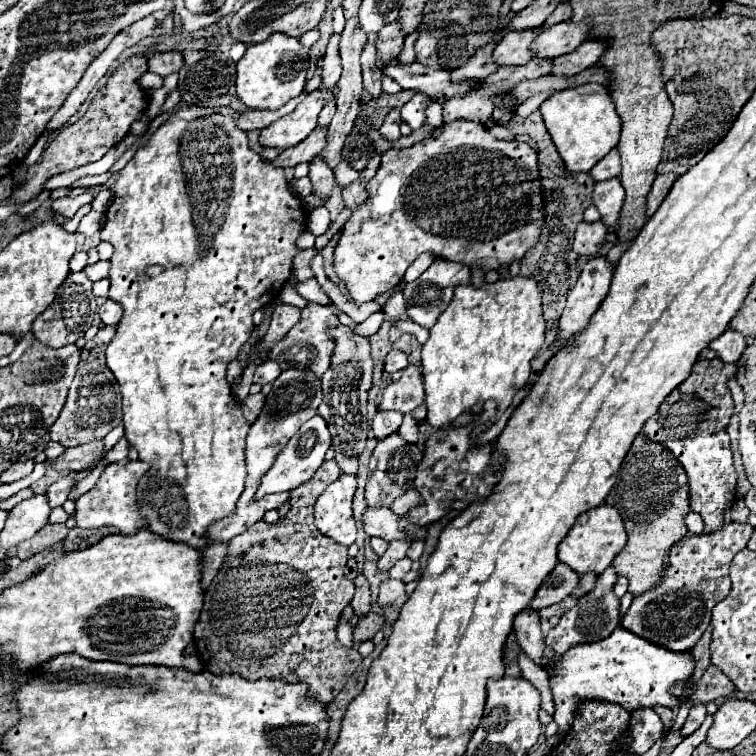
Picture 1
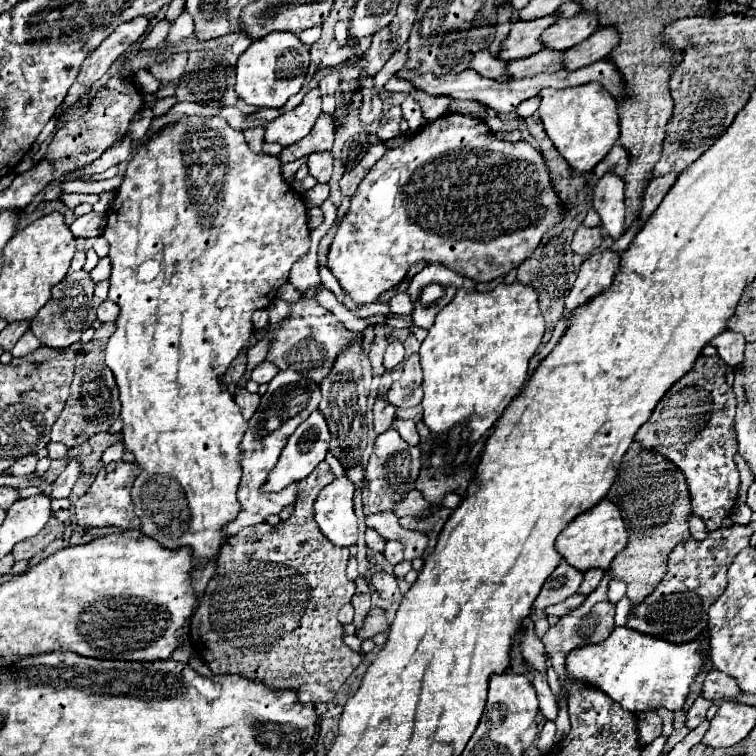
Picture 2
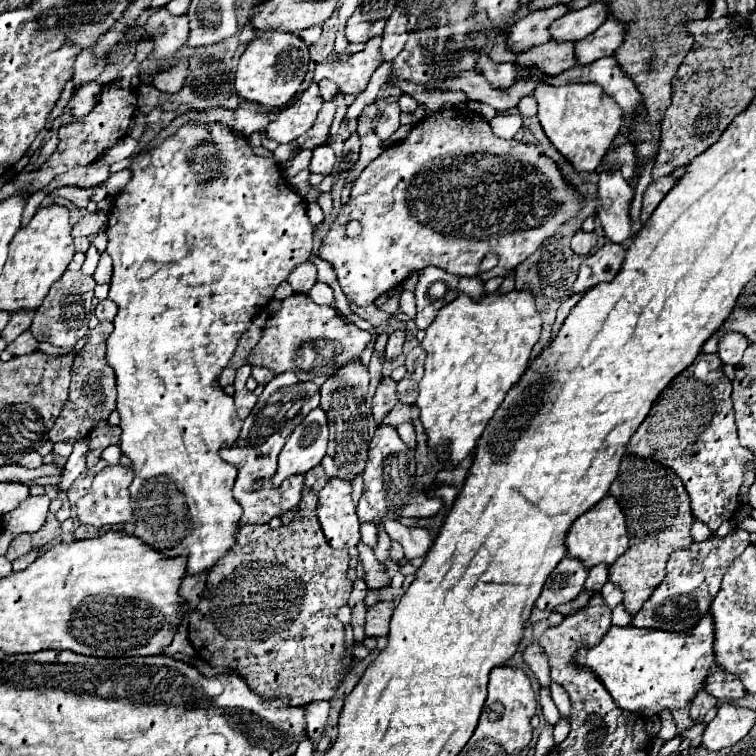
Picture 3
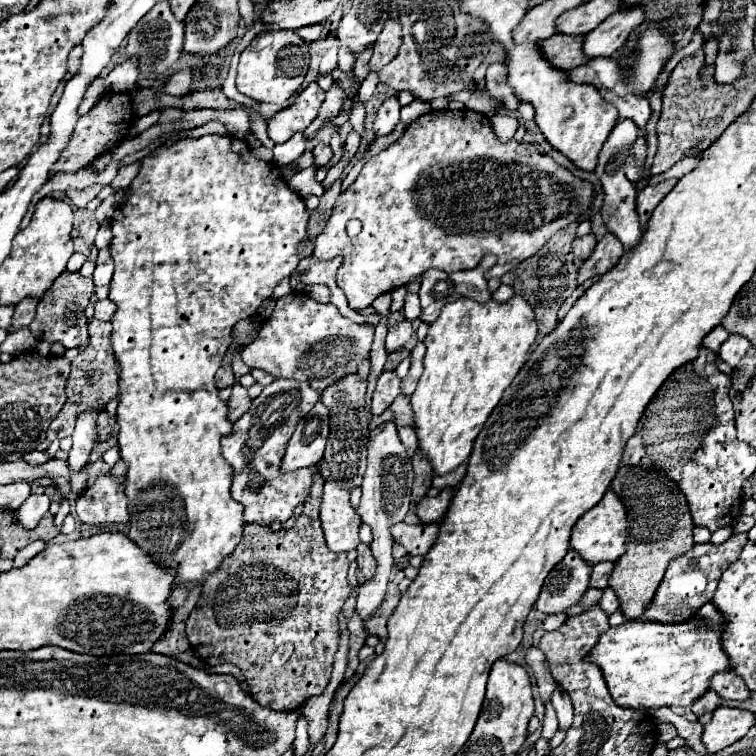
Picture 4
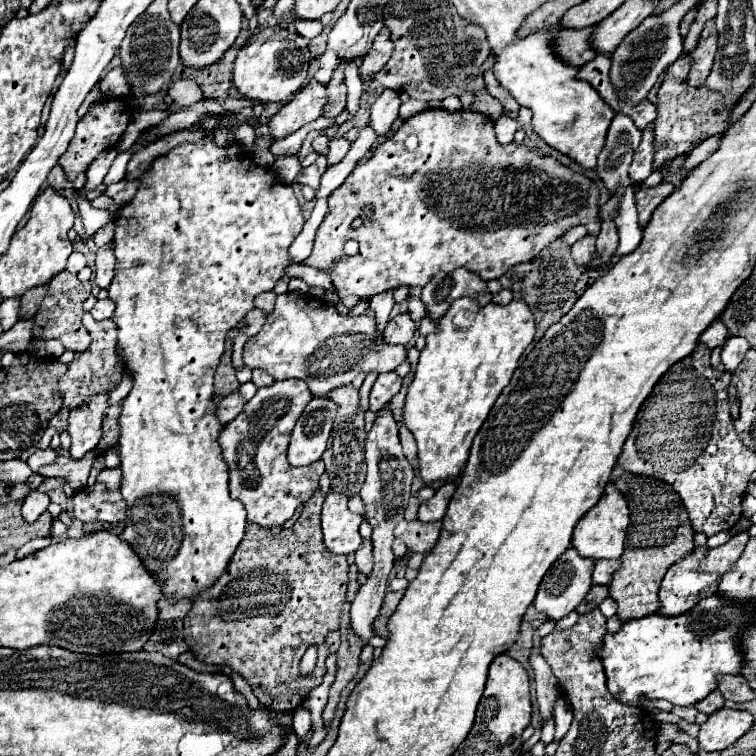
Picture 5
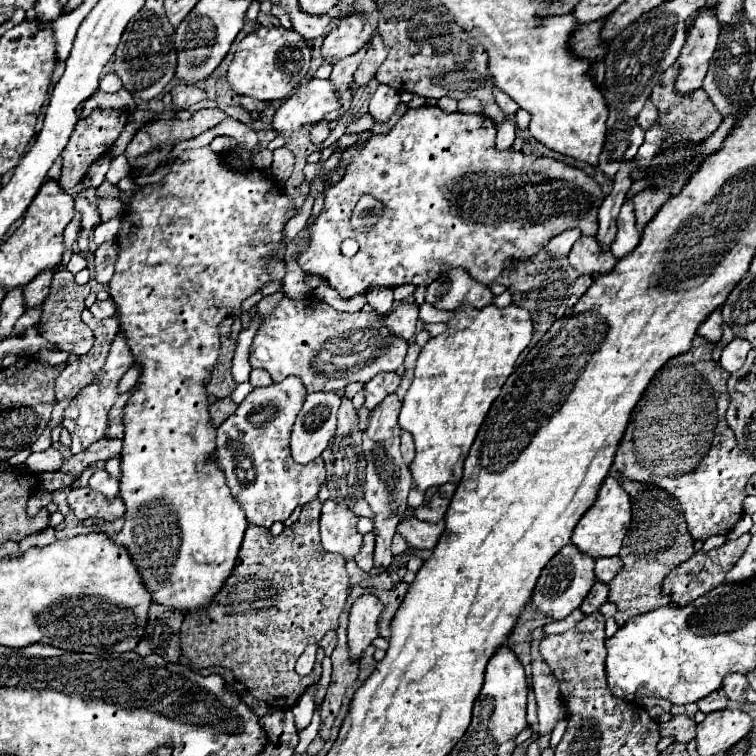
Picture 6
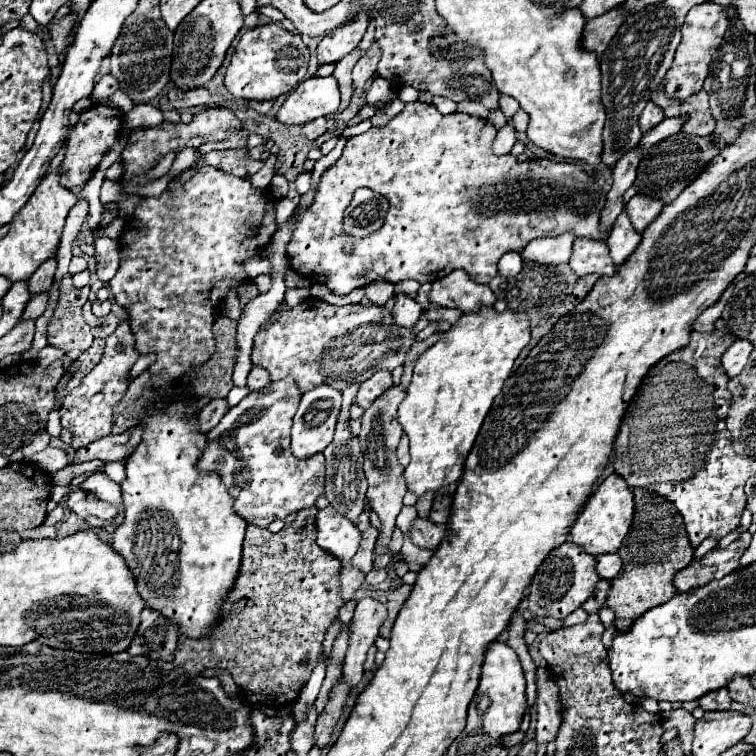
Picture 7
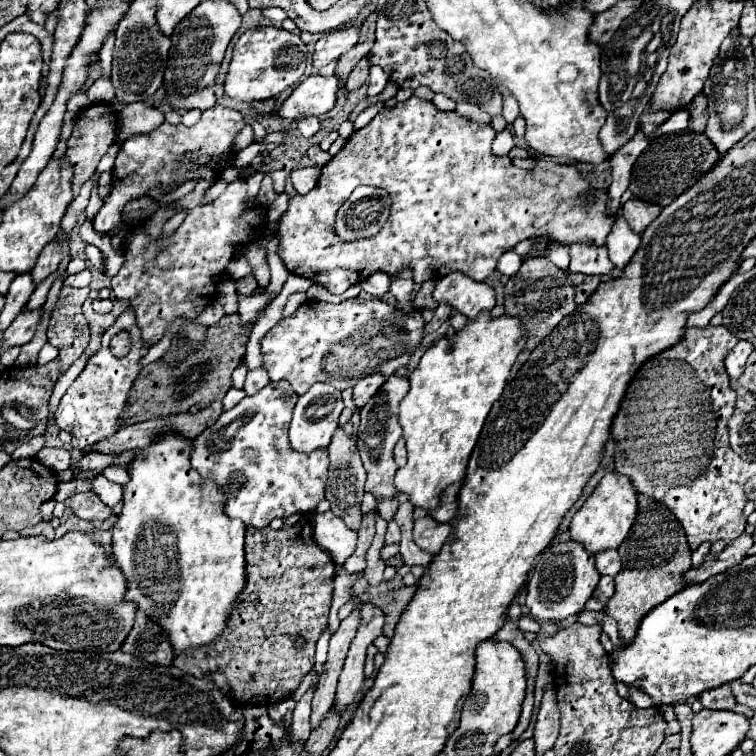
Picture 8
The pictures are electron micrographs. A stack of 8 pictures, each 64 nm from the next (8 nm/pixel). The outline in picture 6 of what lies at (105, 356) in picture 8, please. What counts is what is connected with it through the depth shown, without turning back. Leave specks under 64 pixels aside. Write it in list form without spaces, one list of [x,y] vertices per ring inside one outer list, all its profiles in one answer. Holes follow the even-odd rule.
[[[120,330],[112,344],[110,344],[110,352],[108,352],[108,358],[104,362],[104,366],[100,368],[100,372],[96,374],[96,378],[92,380],[92,384],[88,384],[86,388],[82,388],[68,404],[66,412],[64,412],[64,420],[62,420],[62,426],[70,432],[72,436],[72,454],[84,450],[86,446],[90,446],[92,442],[100,440],[106,436],[106,430],[108,430],[108,412],[110,412],[110,406],[116,402],[116,398],[120,396],[118,394],[118,384],[120,384],[120,378],[124,376],[124,372],[134,364],[134,354],[130,350],[130,346],[126,344],[126,336],[124,332]]]

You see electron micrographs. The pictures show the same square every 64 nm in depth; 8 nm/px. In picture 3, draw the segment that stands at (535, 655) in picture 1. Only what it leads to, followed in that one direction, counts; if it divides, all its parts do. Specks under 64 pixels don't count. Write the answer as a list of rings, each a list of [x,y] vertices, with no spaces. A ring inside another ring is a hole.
[[[530,644],[524,650],[524,662],[530,666],[530,670],[534,672],[534,676],[538,678],[542,688],[550,688],[552,678],[550,678],[550,668],[548,668],[548,660],[544,650],[538,644]]]

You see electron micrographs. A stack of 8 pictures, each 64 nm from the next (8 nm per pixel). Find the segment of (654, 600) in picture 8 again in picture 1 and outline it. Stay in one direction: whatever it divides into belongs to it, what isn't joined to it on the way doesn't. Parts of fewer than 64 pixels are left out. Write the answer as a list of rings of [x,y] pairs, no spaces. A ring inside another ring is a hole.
[[[640,434],[620,466],[618,482],[606,496],[606,504],[622,514],[628,532],[628,544],[614,558],[612,568],[618,576],[628,578],[628,592],[640,596],[660,580],[670,548],[688,534],[684,524],[684,518],[690,512],[686,472],[678,460],[672,460],[670,452],[664,452],[662,444],[644,440]]]

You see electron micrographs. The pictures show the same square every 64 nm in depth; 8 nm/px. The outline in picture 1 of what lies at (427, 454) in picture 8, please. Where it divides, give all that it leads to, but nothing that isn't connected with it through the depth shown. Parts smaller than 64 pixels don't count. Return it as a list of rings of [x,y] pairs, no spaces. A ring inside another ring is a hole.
[[[514,276],[486,284],[482,288],[456,286],[452,302],[440,314],[438,322],[430,328],[430,338],[422,346],[420,362],[426,390],[424,402],[428,406],[426,422],[432,428],[446,428],[464,410],[470,410],[476,404],[484,404],[486,400],[494,400],[500,412],[504,412],[512,404],[514,394],[526,384],[530,376],[530,360],[544,344],[544,332],[546,326],[542,318],[542,300],[532,278]]]

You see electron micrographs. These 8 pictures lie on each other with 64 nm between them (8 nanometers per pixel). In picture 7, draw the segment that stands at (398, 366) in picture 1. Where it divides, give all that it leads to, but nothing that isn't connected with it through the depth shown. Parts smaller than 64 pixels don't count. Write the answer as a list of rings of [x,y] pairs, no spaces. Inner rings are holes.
[[[400,292],[400,294],[396,294],[394,296],[396,298],[396,304],[394,304],[394,308],[392,308],[392,314],[394,314],[394,320],[400,324],[400,326],[412,326],[418,318],[420,318],[420,314],[422,314],[422,308],[420,308],[420,304],[416,304],[408,294],[404,294],[404,292]]]

